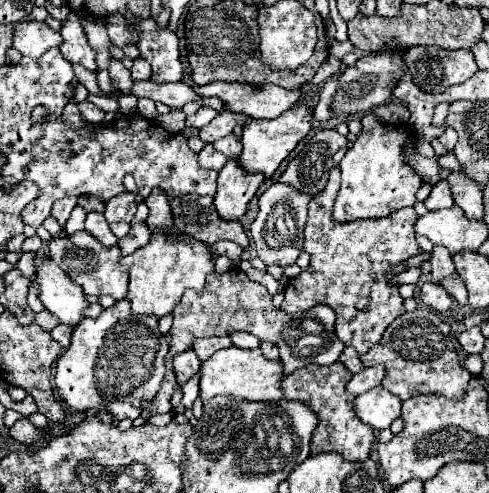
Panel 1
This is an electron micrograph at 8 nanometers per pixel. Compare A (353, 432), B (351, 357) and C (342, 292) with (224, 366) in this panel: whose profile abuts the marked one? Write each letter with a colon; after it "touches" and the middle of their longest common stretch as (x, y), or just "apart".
A: touches (282, 388)
B: apart
C: apart

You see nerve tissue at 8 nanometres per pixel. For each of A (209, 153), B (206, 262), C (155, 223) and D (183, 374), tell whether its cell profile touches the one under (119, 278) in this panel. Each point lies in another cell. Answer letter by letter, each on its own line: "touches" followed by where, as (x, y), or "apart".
A: apart
B: touches (128, 274)
C: apart
D: apart

